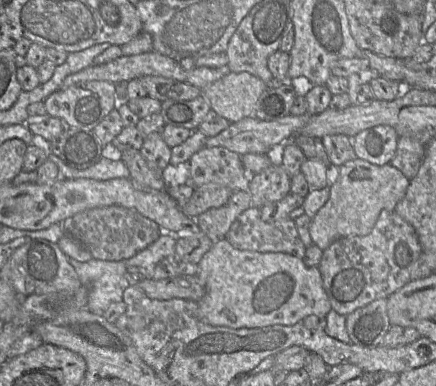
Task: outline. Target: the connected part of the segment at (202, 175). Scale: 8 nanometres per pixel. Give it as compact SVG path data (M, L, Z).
M203 147L193 154L188 161L190 166L190 183L195 187L208 184L228 187L232 192L239 190L248 191L250 175L245 170L241 156L224 147Z

